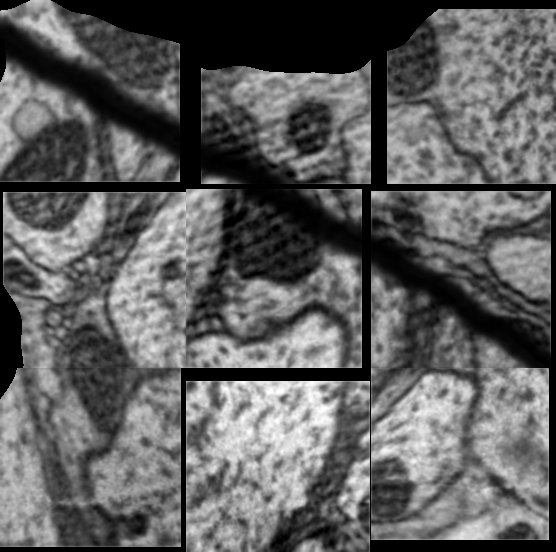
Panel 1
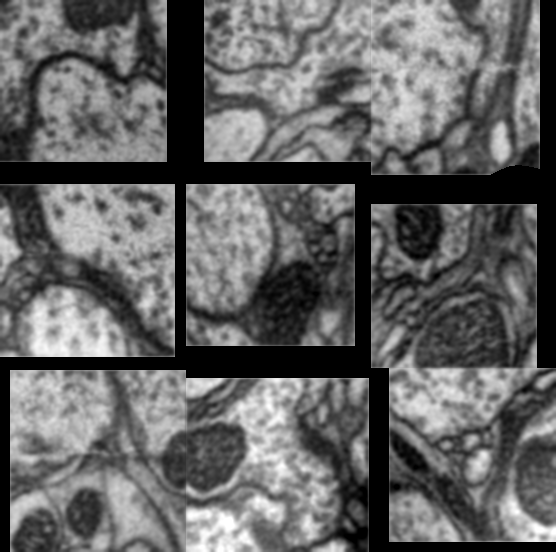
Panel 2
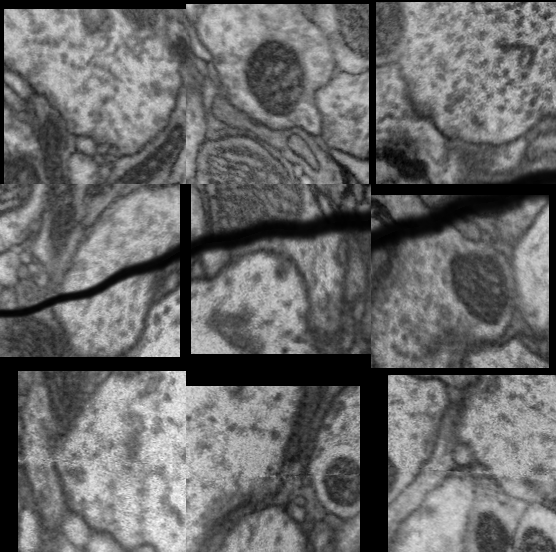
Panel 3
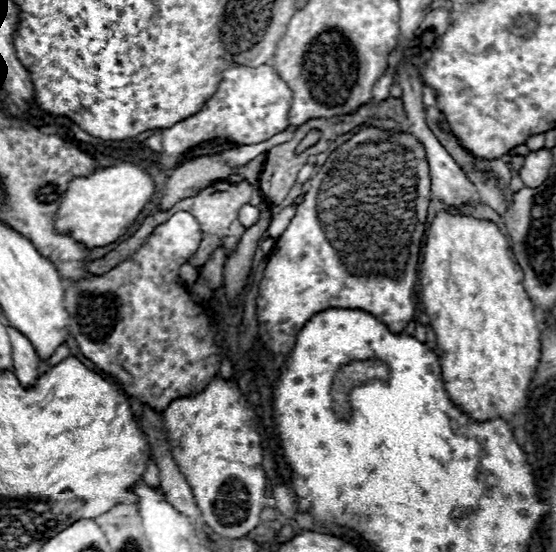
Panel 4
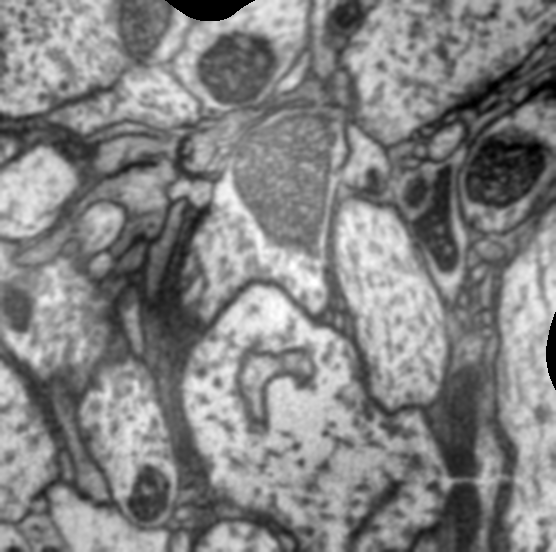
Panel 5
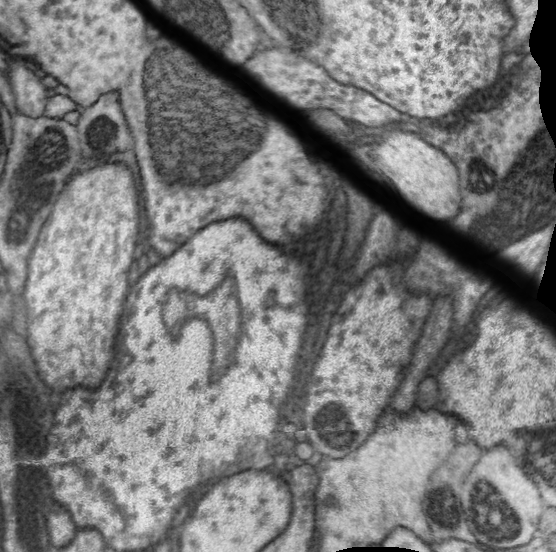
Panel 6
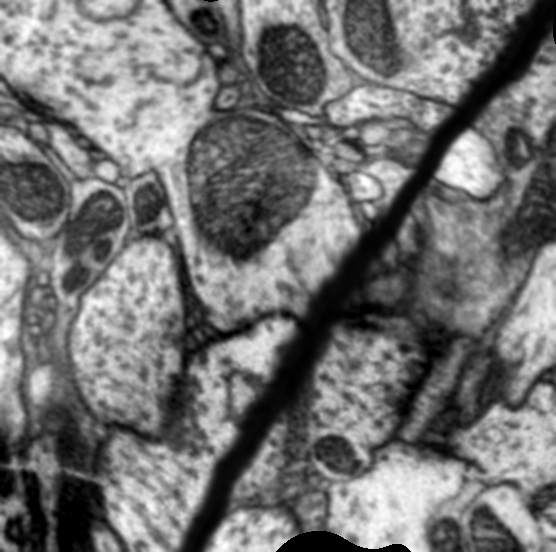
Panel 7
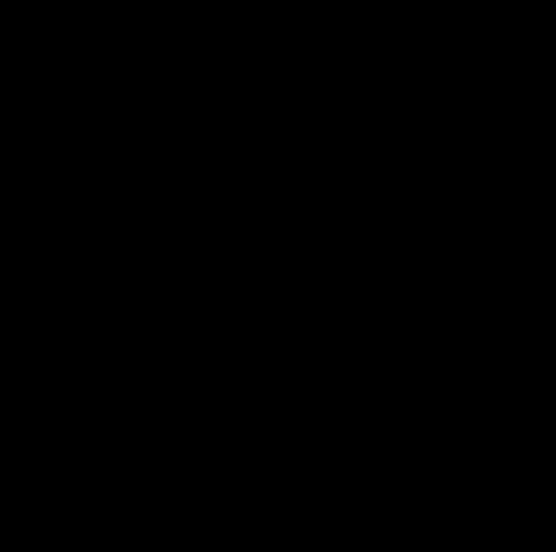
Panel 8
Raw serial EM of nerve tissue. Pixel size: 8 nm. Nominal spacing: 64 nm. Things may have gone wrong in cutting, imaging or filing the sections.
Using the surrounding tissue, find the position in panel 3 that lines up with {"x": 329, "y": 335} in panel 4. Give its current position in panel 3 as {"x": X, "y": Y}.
{"x": 275, "y": 282}

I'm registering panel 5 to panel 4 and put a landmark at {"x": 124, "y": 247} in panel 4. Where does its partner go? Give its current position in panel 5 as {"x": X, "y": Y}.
{"x": 41, "y": 241}

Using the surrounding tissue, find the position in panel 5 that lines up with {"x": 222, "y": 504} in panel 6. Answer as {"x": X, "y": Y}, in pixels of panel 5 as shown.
{"x": 257, "y": 544}

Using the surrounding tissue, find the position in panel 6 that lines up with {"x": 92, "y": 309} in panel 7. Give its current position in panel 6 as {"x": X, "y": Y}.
{"x": 41, "y": 272}

